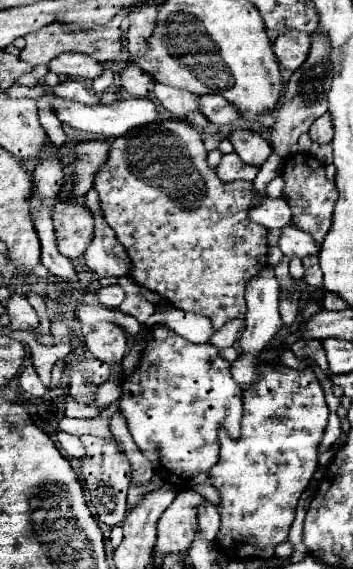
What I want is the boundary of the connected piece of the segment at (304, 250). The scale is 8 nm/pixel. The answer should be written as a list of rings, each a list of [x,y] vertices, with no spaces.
[[[287,226],[283,228],[283,236],[279,240],[279,248],[285,256],[317,256],[321,252],[319,244],[313,240],[313,236],[309,236],[307,232],[301,232],[295,226]]]

